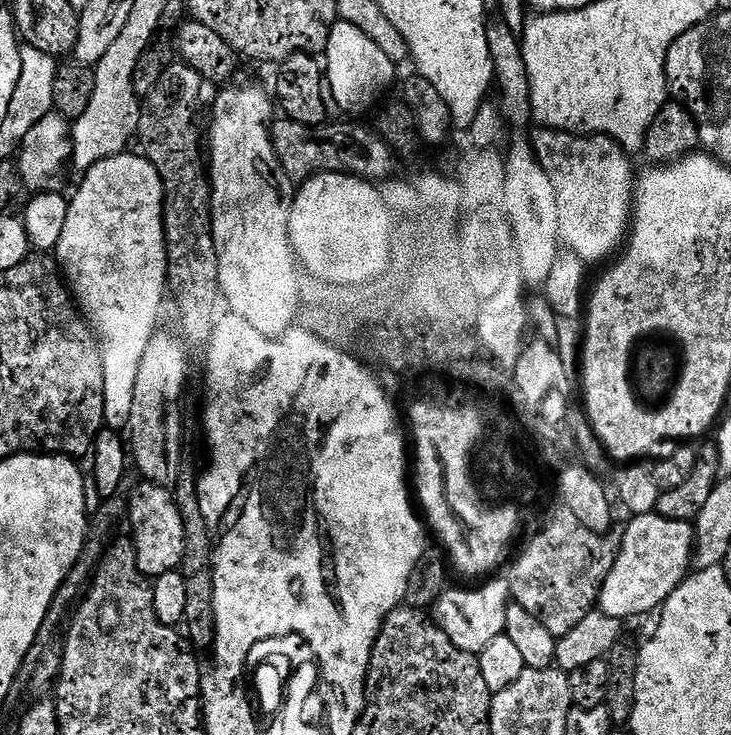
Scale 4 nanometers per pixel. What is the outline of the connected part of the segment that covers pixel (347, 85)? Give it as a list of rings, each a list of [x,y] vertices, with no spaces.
[[[337,19],[336,25],[332,27],[332,33],[328,39],[326,49],[326,88],[331,99],[344,112],[349,112],[349,117],[360,118],[363,112],[368,112],[384,96],[384,91],[392,84],[398,72],[398,65],[390,58],[386,58],[386,53],[358,26],[350,22]]]

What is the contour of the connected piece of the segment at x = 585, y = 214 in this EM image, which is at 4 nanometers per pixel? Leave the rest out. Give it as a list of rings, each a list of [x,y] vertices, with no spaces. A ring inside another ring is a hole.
[[[540,128],[532,145],[554,184],[559,206],[559,234],[561,243],[578,254],[586,264],[600,262],[610,257],[625,243],[628,224],[634,212],[636,193],[636,174],[632,172],[632,164],[628,160],[627,151],[616,140],[599,134],[579,134],[562,132],[556,129]]]

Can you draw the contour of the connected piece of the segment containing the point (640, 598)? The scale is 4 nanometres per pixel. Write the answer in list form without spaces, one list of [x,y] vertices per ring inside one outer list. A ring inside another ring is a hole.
[[[661,514],[650,516],[632,516],[628,529],[623,529],[620,541],[620,553],[616,556],[614,566],[606,578],[600,591],[599,611],[615,617],[616,620],[627,621],[627,616],[640,616],[643,612],[655,613],[664,600],[671,594],[686,576],[694,564],[694,545],[698,533],[687,520],[673,520]]]

